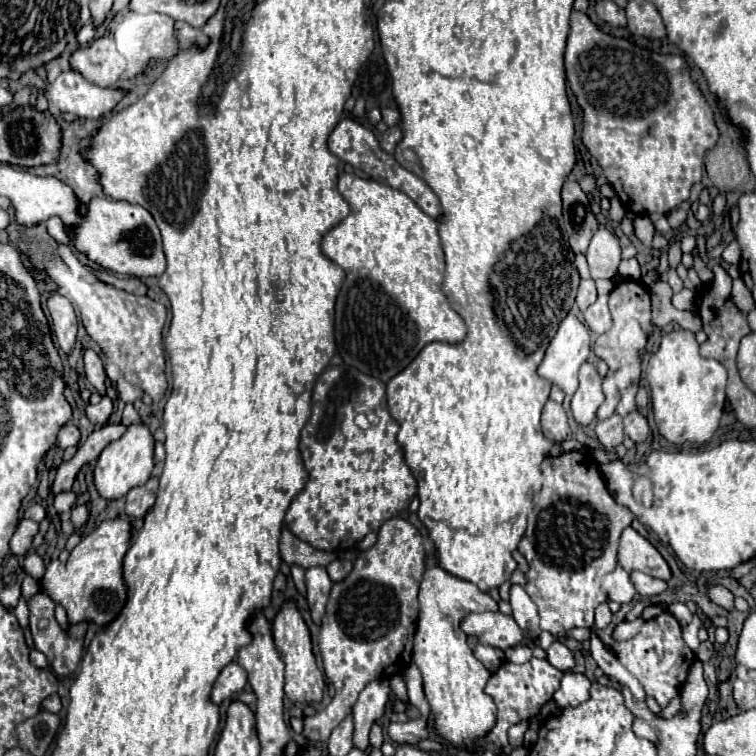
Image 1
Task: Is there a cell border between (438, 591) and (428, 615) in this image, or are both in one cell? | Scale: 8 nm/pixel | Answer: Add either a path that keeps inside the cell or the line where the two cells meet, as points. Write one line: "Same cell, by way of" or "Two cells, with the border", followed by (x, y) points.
Same cell, by way of (434, 606)

